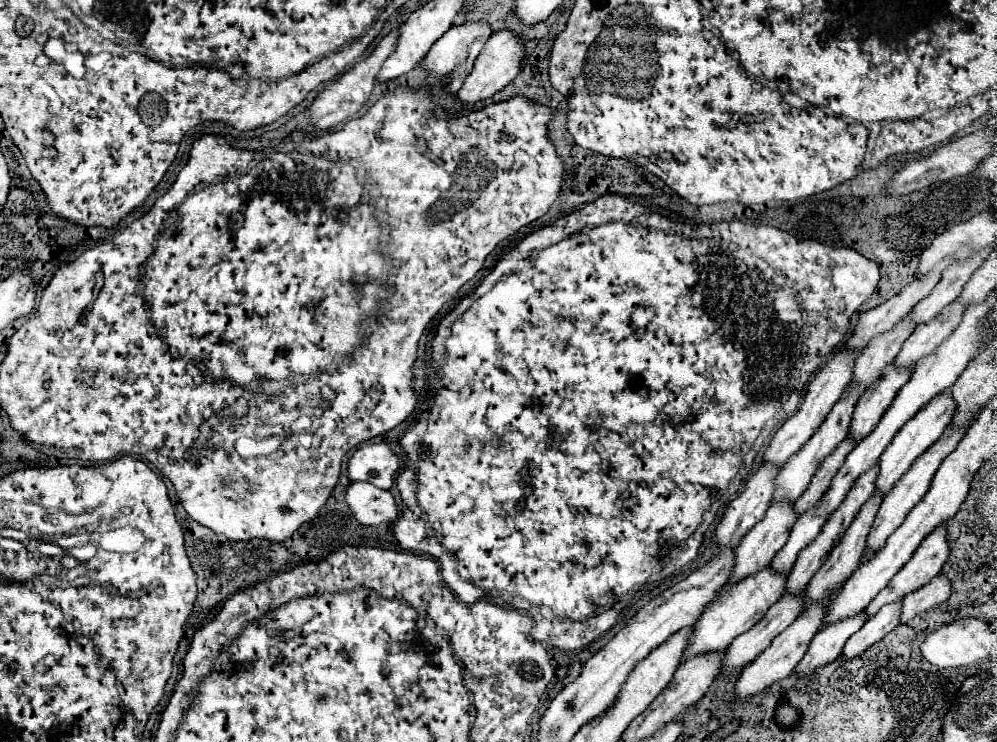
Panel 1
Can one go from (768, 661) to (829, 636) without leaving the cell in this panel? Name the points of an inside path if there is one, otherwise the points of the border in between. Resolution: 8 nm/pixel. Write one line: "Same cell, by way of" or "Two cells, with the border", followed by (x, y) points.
Two cells, with the border (795, 672), (795, 668), (804, 658), (810, 646), (810, 641), (824, 626)

